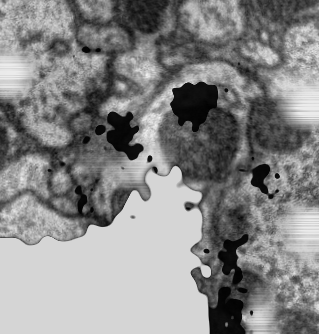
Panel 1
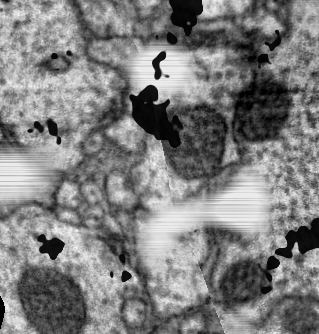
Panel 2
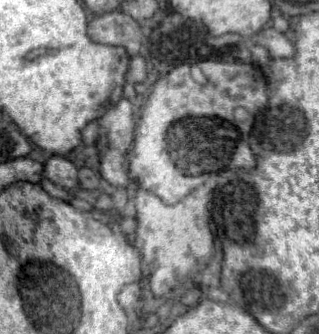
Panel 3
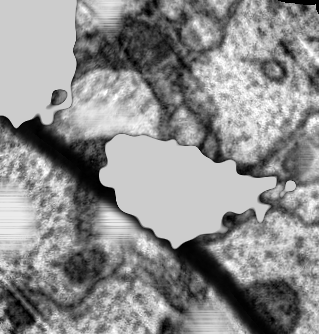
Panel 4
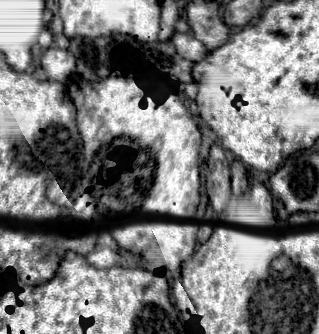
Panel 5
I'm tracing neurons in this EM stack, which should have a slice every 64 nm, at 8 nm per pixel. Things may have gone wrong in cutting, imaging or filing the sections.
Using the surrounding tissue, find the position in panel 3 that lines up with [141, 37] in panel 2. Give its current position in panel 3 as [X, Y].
[148, 52]

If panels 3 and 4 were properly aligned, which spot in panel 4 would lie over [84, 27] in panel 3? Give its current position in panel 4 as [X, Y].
[228, 38]

